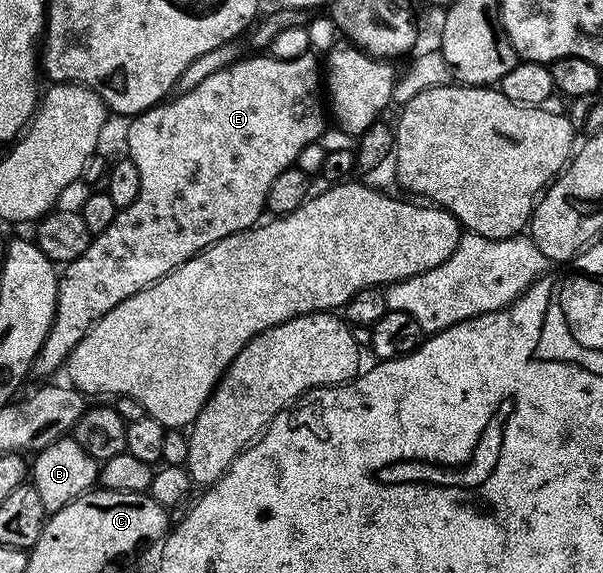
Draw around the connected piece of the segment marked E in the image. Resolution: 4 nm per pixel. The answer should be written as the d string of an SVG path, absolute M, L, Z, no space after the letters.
M255 53L251 56L253 56L252 59L232 61L220 71L210 73L209 77L205 77L195 89L185 93L184 96L156 103L154 107L150 107L148 111L142 111L128 122L131 124L127 127L126 154L133 161L133 165L137 165L137 173L141 173L141 193L137 193L137 201L133 201L133 205L122 208L115 214L113 225L109 225L109 229L105 229L105 233L92 238L85 253L62 268L59 275L53 325L49 329L49 337L45 337L45 345L41 345L35 358L33 371L36 376L38 374L51 375L58 367L60 370L73 353L73 349L77 349L77 341L81 341L81 337L85 337L88 329L98 319L105 317L105 313L109 313L109 309L113 309L121 301L133 297L133 293L153 285L158 279L165 277L170 271L177 269L194 255L200 255L206 247L211 247L222 238L229 237L230 234L241 233L256 226L264 218L262 215L265 215L267 211L267 198L269 197L269 189L273 186L273 180L281 173L285 173L285 169L289 169L294 164L301 149L305 149L305 145L320 142L323 132L329 127L329 115L325 110L325 95L321 90L320 60L318 63L314 59L316 56L311 53L297 57L293 61L281 61L267 53Z

